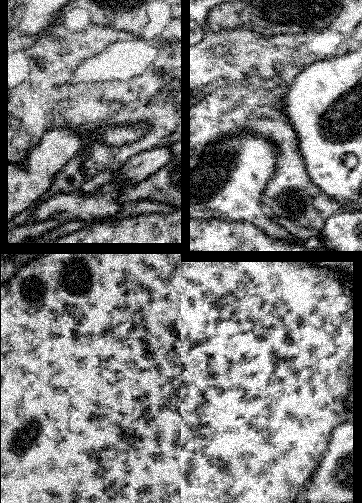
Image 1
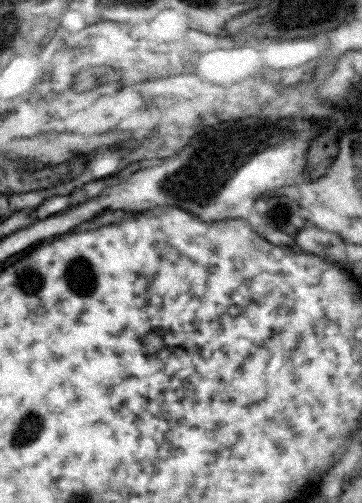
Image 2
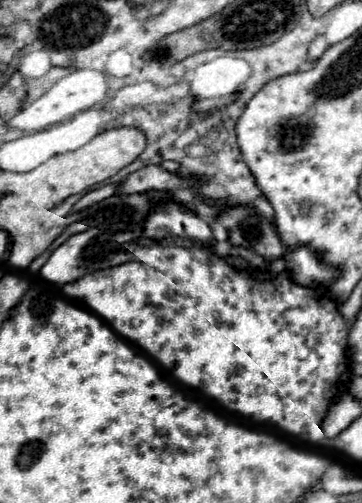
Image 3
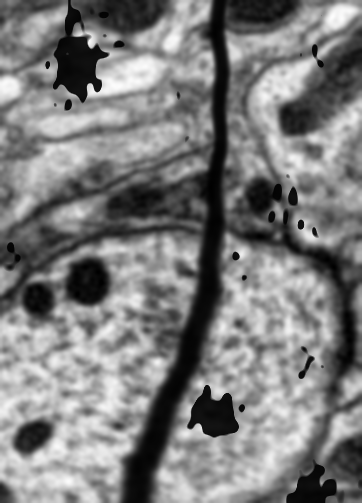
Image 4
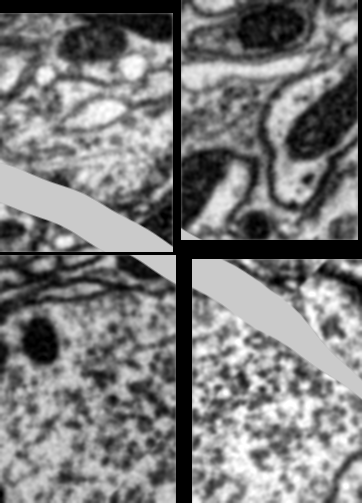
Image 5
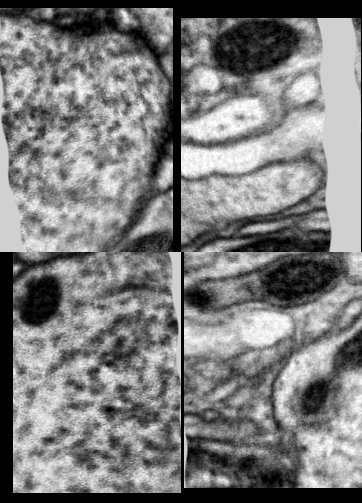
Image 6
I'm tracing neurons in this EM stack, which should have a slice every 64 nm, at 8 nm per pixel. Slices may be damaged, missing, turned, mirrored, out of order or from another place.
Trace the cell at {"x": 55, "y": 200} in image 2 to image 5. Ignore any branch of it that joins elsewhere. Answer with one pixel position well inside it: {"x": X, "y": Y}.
{"x": 47, "y": 263}

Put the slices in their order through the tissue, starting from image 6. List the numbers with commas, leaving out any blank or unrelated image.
6, 3, 4, 1, 5, 2

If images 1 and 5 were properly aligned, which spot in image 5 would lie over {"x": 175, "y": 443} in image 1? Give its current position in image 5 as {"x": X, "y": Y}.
{"x": 161, "y": 485}

